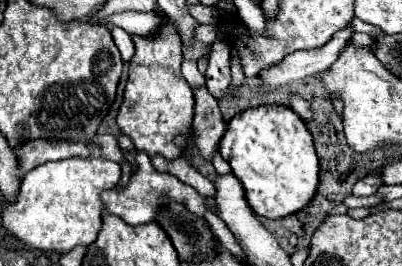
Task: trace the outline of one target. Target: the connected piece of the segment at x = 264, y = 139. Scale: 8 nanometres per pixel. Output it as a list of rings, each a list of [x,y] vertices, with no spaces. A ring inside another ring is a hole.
[[[262,104],[234,116],[218,146],[232,174],[242,182],[252,210],[266,218],[284,218],[306,206],[318,186],[318,156],[302,118],[288,106]]]

